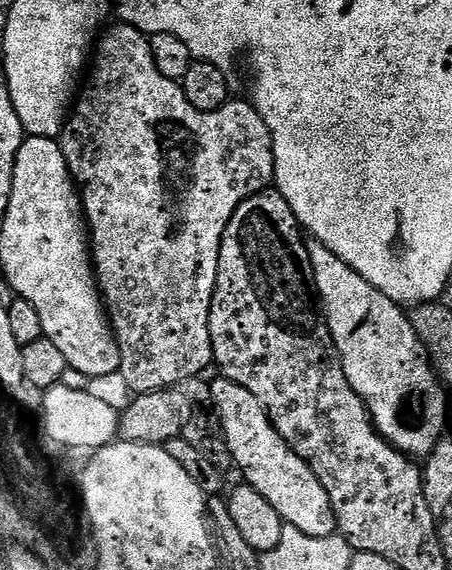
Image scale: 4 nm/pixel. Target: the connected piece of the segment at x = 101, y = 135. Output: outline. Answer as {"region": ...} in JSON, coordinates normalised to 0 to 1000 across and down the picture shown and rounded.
{"region":[[[257,40],[250,51],[232,49],[226,63],[210,74],[199,126],[190,135],[190,153],[175,158],[173,175],[150,211],[142,214],[142,232],[133,235],[128,246],[150,288],[150,298],[159,302],[162,319],[177,340],[199,411],[199,442],[212,474],[212,491],[248,581],[257,588],[257,600],[265,611],[261,661],[263,667],[274,667],[277,679],[288,686],[285,691],[350,689],[378,684],[378,675],[405,677],[420,663],[445,660],[458,640],[471,639],[460,568],[469,519],[482,489],[491,412],[518,370],[527,370],[527,363],[544,347],[560,346],[564,339],[586,337],[604,323],[611,307],[606,251],[597,237],[597,223],[588,223],[580,202],[571,202],[566,186],[546,175],[540,177],[509,174],[491,189],[471,198],[438,195],[438,188],[429,188],[429,181],[412,174],[405,147],[385,139],[367,139],[367,132],[350,125],[350,111],[341,111],[341,96],[332,89],[330,67],[294,44]]]}

